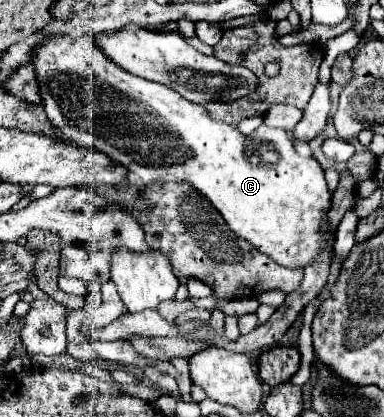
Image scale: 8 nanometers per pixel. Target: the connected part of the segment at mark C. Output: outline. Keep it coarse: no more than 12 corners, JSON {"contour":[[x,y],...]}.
{"contour":[[98,35],[30,59],[62,137],[190,185],[284,267],[332,199],[284,129],[252,135],[124,71]]}

